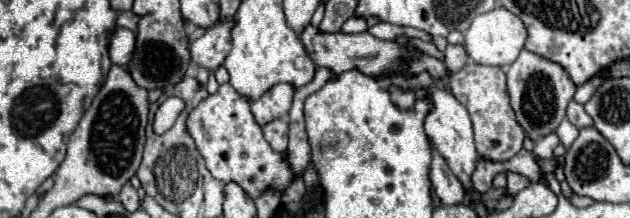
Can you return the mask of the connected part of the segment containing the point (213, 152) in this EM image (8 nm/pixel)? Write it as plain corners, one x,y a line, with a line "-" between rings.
228,83
204,99
188,117
188,131
196,139
196,147
206,159
208,171
214,179
224,183
238,183
252,199
260,197
268,189
286,191
294,179
294,173
288,163
288,153
274,151
262,135
260,125
256,123
250,111
250,99
240,95

